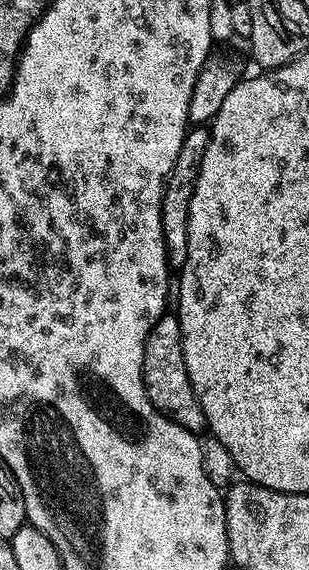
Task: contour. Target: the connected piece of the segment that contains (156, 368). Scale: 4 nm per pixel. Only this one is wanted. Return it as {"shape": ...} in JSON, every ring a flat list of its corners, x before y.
{"shape":[[166,314,158,318,147,338,143,354,143,382,147,390,147,398,168,420,194,434,206,431,203,406,199,406,199,398,195,398,195,390,191,386,191,378,183,362,181,327,176,315]]}

